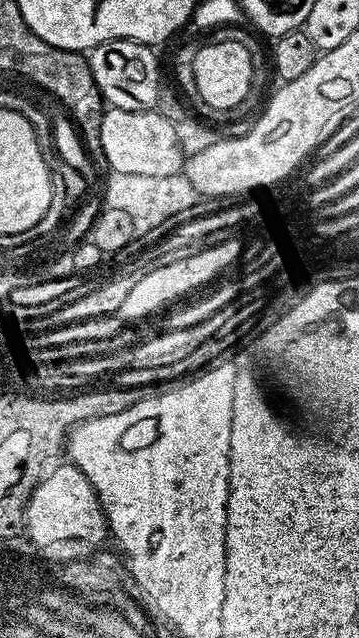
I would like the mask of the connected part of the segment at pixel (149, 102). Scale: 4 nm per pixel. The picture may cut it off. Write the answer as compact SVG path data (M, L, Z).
M118 38L112 42L102 42L90 51L89 61L91 71L97 80L97 88L103 93L104 103L116 110L155 110L158 104L158 90L161 87L159 81L159 62L150 45L141 42L130 42L124 38Z

